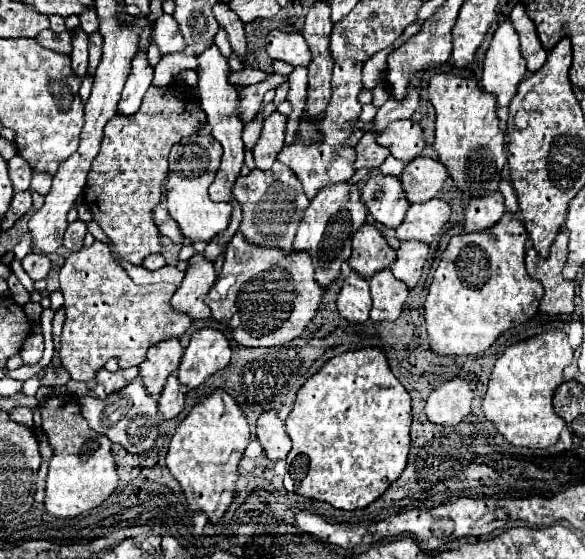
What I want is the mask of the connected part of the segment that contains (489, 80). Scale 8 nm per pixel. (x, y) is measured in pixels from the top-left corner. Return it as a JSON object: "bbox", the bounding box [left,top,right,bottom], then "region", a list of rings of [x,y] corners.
{"bbox":[481,19,527,107],"region":[[[505,19],[493,33],[489,49],[485,53],[481,87],[489,93],[495,93],[497,107],[503,107],[509,105],[517,93],[517,85],[525,79],[525,75],[527,65],[521,57],[517,31],[513,25],[509,25],[509,19]]]}

